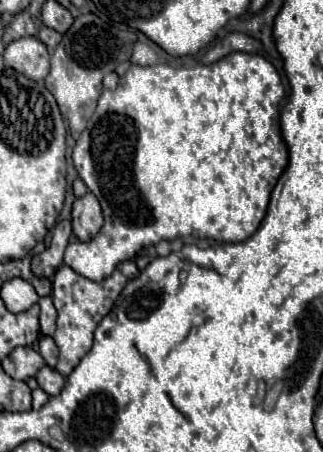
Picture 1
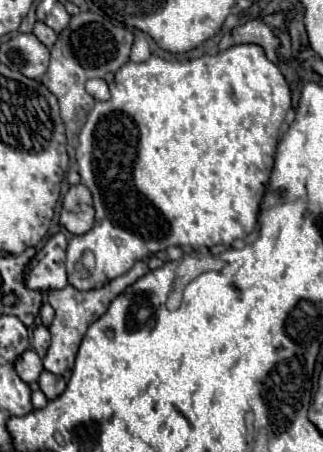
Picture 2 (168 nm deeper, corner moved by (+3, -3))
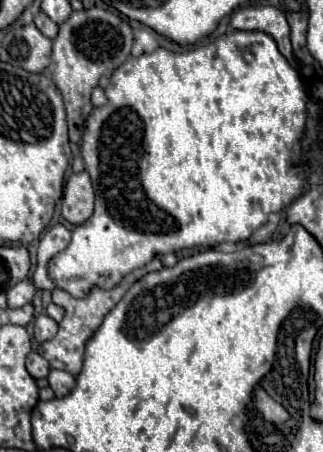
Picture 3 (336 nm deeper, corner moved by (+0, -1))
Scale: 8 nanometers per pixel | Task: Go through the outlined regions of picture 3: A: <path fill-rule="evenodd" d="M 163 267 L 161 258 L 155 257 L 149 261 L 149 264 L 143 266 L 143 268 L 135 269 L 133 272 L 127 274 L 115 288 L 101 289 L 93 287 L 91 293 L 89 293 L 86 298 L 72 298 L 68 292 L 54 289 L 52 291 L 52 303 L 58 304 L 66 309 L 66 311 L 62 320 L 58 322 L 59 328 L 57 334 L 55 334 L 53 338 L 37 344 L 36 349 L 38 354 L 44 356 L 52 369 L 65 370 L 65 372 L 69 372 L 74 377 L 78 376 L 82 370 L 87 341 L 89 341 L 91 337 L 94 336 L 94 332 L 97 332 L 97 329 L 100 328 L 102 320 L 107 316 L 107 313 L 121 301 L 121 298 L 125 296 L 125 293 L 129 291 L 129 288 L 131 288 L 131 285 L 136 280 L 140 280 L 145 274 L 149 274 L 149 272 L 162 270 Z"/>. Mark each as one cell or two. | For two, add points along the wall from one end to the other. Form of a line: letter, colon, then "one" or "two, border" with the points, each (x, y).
A: one

